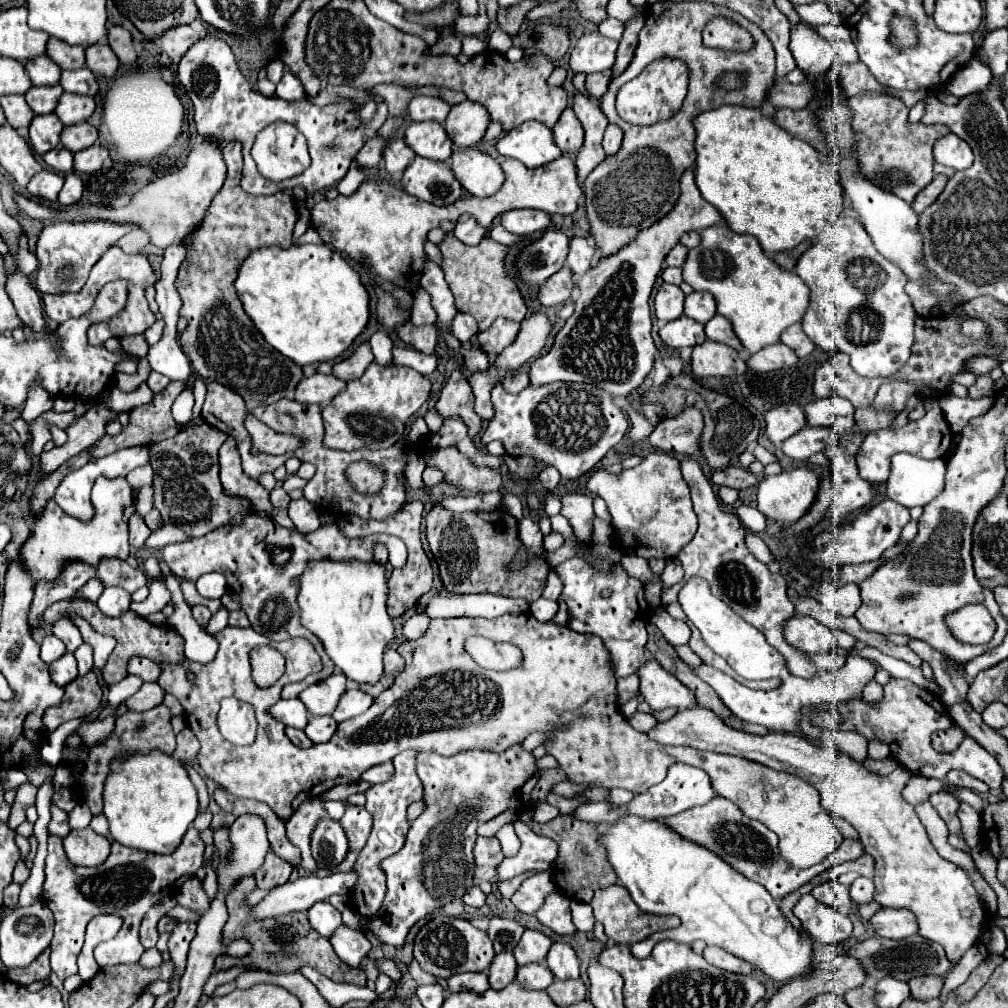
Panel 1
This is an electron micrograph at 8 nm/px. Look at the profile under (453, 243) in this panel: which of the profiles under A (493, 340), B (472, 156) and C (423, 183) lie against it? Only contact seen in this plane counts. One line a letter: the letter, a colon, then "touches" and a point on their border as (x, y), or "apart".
A: touches (502, 318)
B: apart
C: apart

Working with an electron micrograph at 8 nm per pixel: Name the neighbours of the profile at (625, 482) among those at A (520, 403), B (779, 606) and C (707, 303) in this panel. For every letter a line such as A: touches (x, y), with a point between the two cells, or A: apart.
A: touches (591, 471)
B: touches (692, 506)
C: apart

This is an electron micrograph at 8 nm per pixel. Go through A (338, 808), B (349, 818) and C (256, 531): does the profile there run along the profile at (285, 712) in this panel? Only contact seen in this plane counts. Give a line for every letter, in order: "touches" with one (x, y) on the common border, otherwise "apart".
A: apart
B: apart
C: touches (289, 698)

